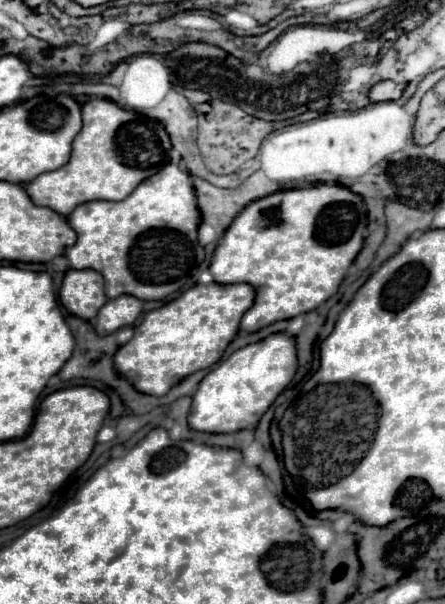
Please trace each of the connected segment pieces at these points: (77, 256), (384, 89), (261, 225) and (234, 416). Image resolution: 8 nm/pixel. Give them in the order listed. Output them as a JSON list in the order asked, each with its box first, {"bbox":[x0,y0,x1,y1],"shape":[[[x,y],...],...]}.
[{"bbox":[65,164,199,300],"shape":[[[167,164],[147,180],[143,180],[125,200],[107,202],[93,200],[79,204],[69,216],[69,226],[77,234],[77,242],[65,250],[65,258],[71,268],[93,268],[105,278],[107,298],[117,298],[121,294],[137,296],[139,300],[163,300],[187,284],[191,270],[197,266],[197,228],[199,228],[199,209],[189,180],[189,172]]]},{"bbox":[369,80,403,102],"shape":[[[383,80],[377,82],[371,90],[369,90],[369,100],[371,102],[385,102],[385,100],[399,100],[401,92],[403,92],[403,84],[395,84],[391,80]]]},{"bbox":[209,184,367,332],"shape":[[[315,184],[299,190],[275,192],[245,206],[237,214],[235,222],[225,230],[209,266],[209,272],[217,284],[245,282],[255,290],[253,306],[243,314],[239,330],[257,332],[275,322],[311,312],[321,302],[331,298],[363,246],[365,228],[367,210],[361,196],[337,184]]]},{"bbox":[187,334,297,434],"shape":[[[271,334],[261,342],[249,344],[233,352],[225,362],[219,362],[199,382],[187,418],[189,428],[209,434],[237,432],[245,428],[253,430],[259,418],[263,416],[263,412],[271,406],[271,402],[279,396],[279,392],[291,382],[295,372],[297,372],[295,338],[287,334]]]}]

